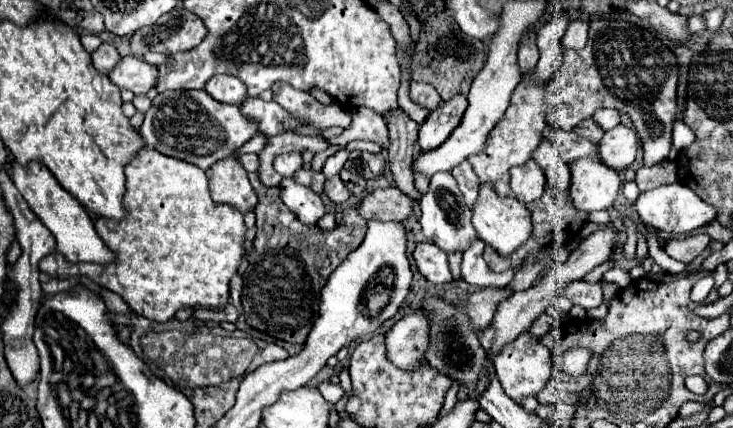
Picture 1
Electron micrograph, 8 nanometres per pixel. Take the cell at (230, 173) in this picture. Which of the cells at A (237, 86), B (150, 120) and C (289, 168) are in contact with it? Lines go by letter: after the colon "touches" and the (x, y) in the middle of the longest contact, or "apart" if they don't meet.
A: apart
B: touches (220, 160)
C: apart

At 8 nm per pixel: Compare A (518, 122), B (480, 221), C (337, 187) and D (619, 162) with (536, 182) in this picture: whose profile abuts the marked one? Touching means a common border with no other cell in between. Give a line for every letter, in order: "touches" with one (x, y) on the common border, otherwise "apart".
A: touches (509, 173)
B: touches (517, 199)
C: apart
D: apart

